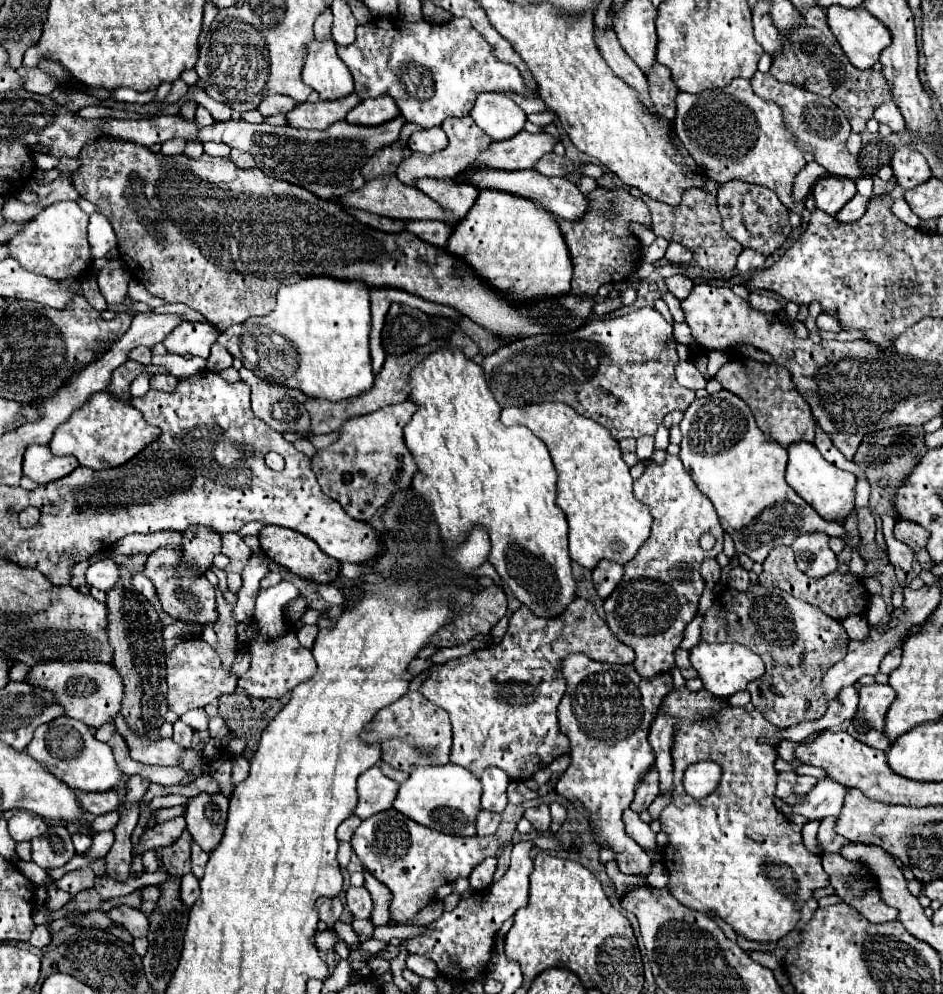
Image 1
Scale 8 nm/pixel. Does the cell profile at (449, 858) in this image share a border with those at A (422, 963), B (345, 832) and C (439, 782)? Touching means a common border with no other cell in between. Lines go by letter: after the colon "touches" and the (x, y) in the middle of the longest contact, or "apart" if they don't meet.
A: apart
B: touches (355, 830)
C: touches (428, 826)

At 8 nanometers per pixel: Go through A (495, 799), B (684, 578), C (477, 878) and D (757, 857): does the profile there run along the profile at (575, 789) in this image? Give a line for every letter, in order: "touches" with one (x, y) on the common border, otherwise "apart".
A: apart
B: touches (643, 676)
C: apart
D: touches (665, 696)

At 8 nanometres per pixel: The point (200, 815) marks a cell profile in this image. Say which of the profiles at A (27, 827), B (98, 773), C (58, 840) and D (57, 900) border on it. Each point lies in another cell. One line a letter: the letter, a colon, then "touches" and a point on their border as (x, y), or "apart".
A: apart
B: apart
C: apart
D: apart

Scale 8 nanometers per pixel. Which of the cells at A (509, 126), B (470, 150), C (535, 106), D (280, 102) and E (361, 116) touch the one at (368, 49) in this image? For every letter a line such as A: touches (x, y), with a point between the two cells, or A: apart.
A: touches (479, 95)
B: touches (452, 117)
C: touches (520, 95)
D: apart
E: touches (384, 95)

